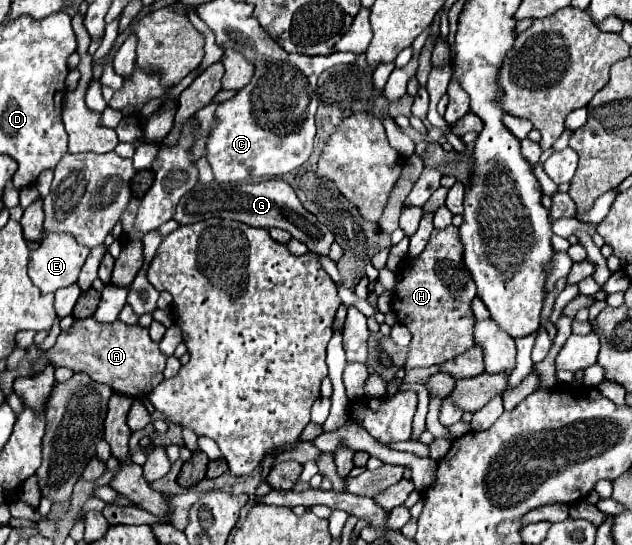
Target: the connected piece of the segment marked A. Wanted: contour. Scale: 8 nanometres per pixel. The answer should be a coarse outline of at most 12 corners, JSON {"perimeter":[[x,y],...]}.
{"perimeter":[[78,319],[32,361],[140,399],[164,377],[148,329]]}

